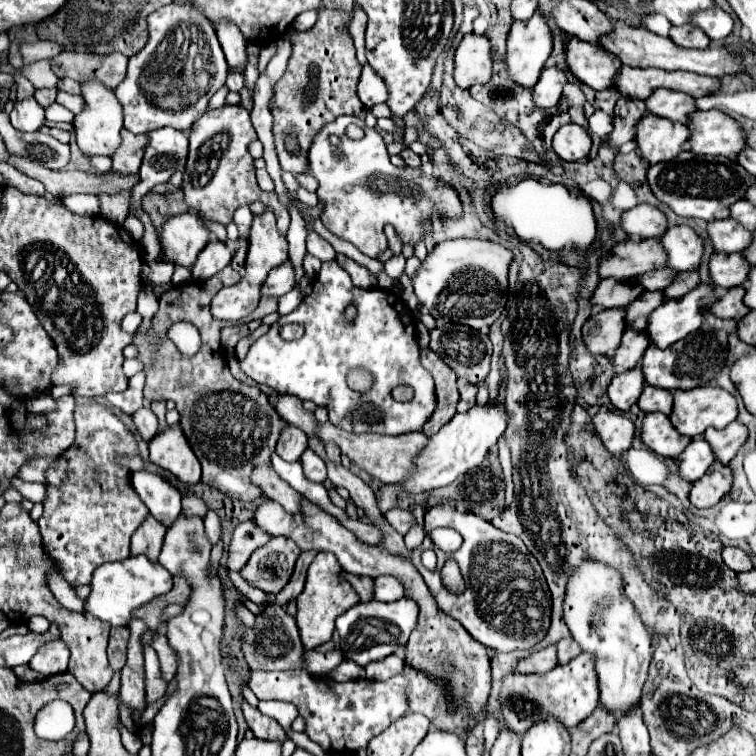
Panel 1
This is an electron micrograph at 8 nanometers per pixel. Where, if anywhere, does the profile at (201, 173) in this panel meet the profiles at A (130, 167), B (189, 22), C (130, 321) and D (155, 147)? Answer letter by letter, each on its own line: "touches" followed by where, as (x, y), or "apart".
A: apart
B: touches (194, 122)
C: apart
D: touches (187, 153)

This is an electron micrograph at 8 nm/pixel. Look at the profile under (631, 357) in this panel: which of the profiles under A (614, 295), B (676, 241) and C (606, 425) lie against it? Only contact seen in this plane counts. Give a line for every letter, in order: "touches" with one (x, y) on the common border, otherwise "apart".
A: apart
B: apart
C: apart

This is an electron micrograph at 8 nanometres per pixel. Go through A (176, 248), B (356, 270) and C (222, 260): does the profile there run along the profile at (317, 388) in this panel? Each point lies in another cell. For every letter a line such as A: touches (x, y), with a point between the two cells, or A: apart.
A: apart
B: touches (351, 278)
C: apart

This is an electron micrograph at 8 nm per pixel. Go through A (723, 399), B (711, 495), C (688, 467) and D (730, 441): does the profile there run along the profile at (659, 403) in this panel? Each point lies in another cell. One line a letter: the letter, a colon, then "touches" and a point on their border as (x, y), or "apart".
A: touches (672, 403)
B: apart
C: apart
D: apart

